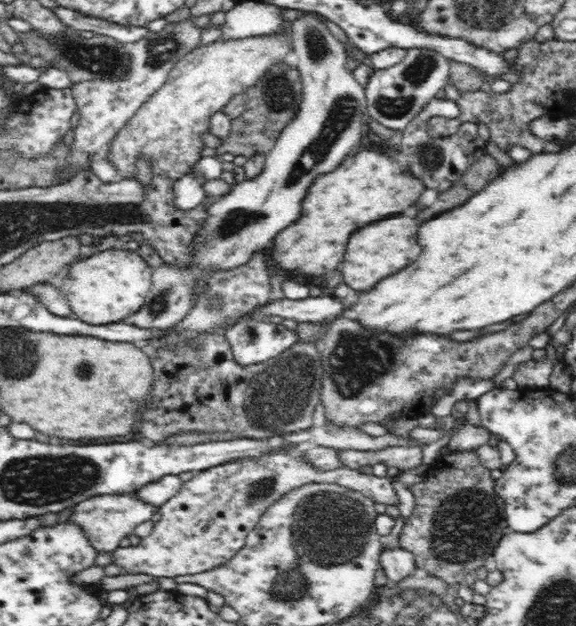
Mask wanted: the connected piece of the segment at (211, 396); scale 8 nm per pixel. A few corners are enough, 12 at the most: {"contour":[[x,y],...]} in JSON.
{"contour":[[225,336],[158,347],[140,437],[311,426],[316,344],[242,366]]}

